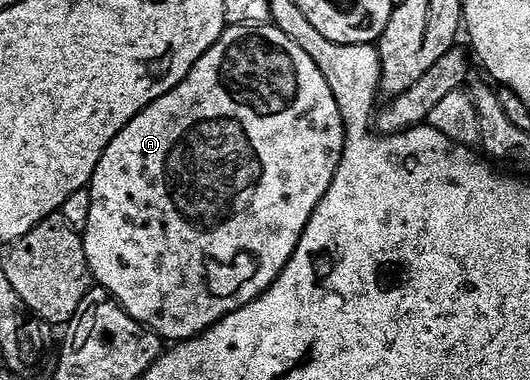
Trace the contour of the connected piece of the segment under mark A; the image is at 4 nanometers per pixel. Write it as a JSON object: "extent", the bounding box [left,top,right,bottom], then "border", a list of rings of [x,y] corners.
{"extent":[81,22,343,341],"border":[[[270,22],[266,24],[227,24],[217,38],[217,42],[213,42],[213,46],[209,46],[209,50],[205,50],[205,54],[201,54],[201,58],[197,58],[197,62],[187,71],[185,78],[181,78],[181,82],[177,82],[177,86],[173,86],[168,92],[161,94],[153,102],[146,104],[103,148],[101,158],[91,175],[91,183],[89,185],[91,190],[89,222],[85,222],[85,230],[81,234],[83,245],[85,246],[85,258],[87,259],[87,265],[91,267],[94,283],[98,287],[104,288],[111,295],[111,299],[116,304],[122,306],[133,319],[141,322],[147,328],[153,329],[158,336],[163,337],[164,341],[188,340],[189,337],[196,336],[198,332],[206,330],[210,324],[218,322],[225,314],[245,306],[250,300],[260,296],[275,281],[277,274],[285,266],[287,259],[293,254],[293,250],[299,241],[299,236],[303,232],[305,222],[311,217],[317,202],[325,194],[325,190],[333,178],[333,170],[337,170],[337,162],[341,158],[342,149],[343,123],[341,122],[341,114],[337,110],[337,102],[333,102],[333,94],[329,90],[329,82],[325,82],[325,74],[321,74],[321,70],[317,70],[317,65],[313,62],[313,58],[309,58],[309,54],[305,54],[305,50],[301,50],[301,46],[297,46],[297,42],[285,38],[285,34],[281,34],[281,30],[277,30],[275,25]]]}

